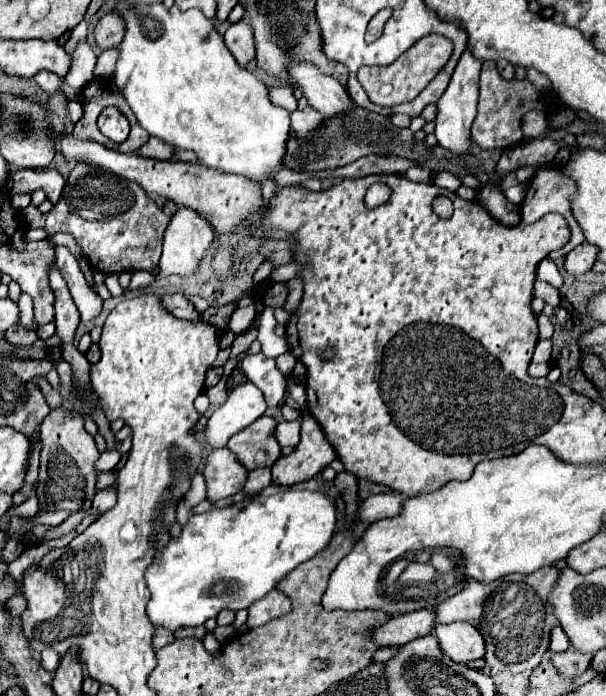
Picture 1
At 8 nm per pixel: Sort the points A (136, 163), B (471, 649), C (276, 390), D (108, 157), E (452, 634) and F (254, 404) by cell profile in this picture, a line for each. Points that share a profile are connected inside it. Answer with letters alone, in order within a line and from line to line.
A D
B E
C
F

